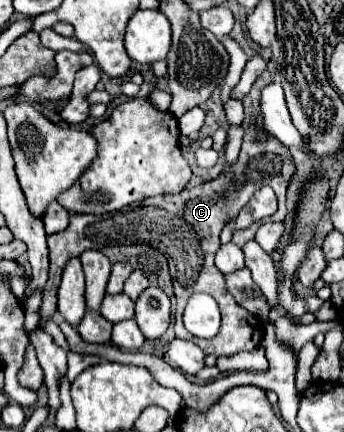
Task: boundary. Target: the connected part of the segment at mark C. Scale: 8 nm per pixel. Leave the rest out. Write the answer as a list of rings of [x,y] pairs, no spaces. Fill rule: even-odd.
[[[259,77],[251,91],[241,99],[245,107],[245,119],[243,119],[243,145],[239,151],[237,161],[231,165],[229,171],[221,173],[213,181],[205,181],[195,187],[187,187],[177,195],[163,195],[163,197],[151,197],[139,203],[131,203],[115,213],[105,215],[73,215],[71,225],[63,233],[55,233],[47,237],[49,249],[51,249],[51,269],[49,269],[49,281],[43,291],[43,305],[41,305],[41,317],[51,317],[57,311],[57,289],[61,283],[61,273],[69,259],[81,255],[85,249],[103,249],[109,245],[133,245],[133,243],[151,243],[151,247],[159,249],[167,261],[171,271],[171,281],[177,297],[177,315],[175,315],[175,335],[179,339],[187,339],[187,331],[181,323],[181,313],[185,309],[187,299],[197,293],[205,291],[209,293],[221,307],[223,313],[223,325],[215,339],[197,339],[195,343],[207,353],[207,355],[235,355],[241,351],[253,351],[259,347],[265,331],[265,323],[247,313],[243,307],[235,305],[235,299],[223,289],[223,273],[215,267],[213,259],[221,245],[219,235],[221,229],[239,213],[239,209],[245,207],[245,203],[251,199],[255,189],[269,185],[277,193],[279,199],[279,211],[273,215],[255,222],[249,229],[239,231],[233,235],[233,243],[243,247],[247,241],[255,237],[255,231],[263,223],[283,223],[286,218],[286,193],[289,181],[293,173],[297,171],[293,157],[289,155],[289,149],[279,143],[275,135],[271,135],[263,125],[263,113],[261,113],[261,89],[267,85],[263,77]],[[259,135],[265,135],[265,141],[259,141]]]

